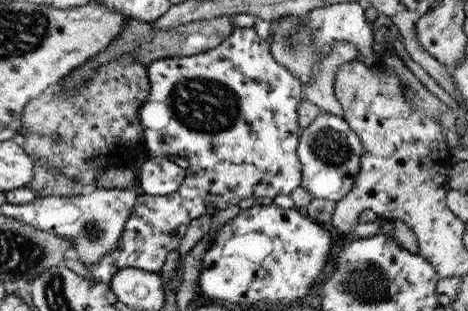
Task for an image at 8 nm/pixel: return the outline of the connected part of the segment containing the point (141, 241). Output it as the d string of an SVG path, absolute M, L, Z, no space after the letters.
M233 27L233 30L221 40L217 46L199 54L194 54L185 57L167 57L151 61L146 65L147 78L149 81L149 94L145 98L145 102L141 104L138 112L139 121L142 127L142 136L144 139L143 147L147 149L150 156L178 156L189 163L189 168L186 170L181 185L170 196L148 196L138 192L135 205L132 209L132 214L125 220L119 242L113 250L107 250L105 257L95 265L84 267L91 273L91 282L107 283L119 270L123 268L135 268L149 273L158 273L162 268L163 262L166 260L167 254L171 250L176 250L179 240L183 236L187 224L194 218L203 214L213 214L220 212L227 205L237 205L240 199L253 198L255 200L262 198L273 198L277 195L289 195L301 182L301 162L297 159L296 151L298 145L298 137L300 136L301 128L298 126L297 106L299 106L299 98L301 98L301 82L285 69L281 63L277 63L271 53L269 53L269 43L257 36L254 28Z

